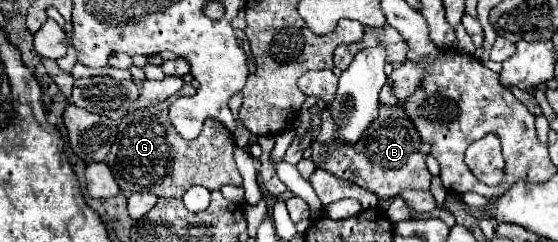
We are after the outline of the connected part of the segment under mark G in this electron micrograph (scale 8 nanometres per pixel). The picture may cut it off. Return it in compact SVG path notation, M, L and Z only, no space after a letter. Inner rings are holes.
M166 99L162 103L156 103L154 107L144 107L138 111L130 111L126 113L120 123L118 123L118 135L114 141L114 147L110 149L106 163L112 169L120 189L124 195L132 195L134 191L138 193L152 193L156 197L176 197L182 199L182 195L192 187L192 185L202 185L208 187L210 191L220 189L224 185L242 185L242 177L236 169L234 163L234 135L222 125L218 120L208 119L203 125L203 129L194 139L182 139L180 135L176 135L172 123L168 121L168 107L172 105L172 99Z

